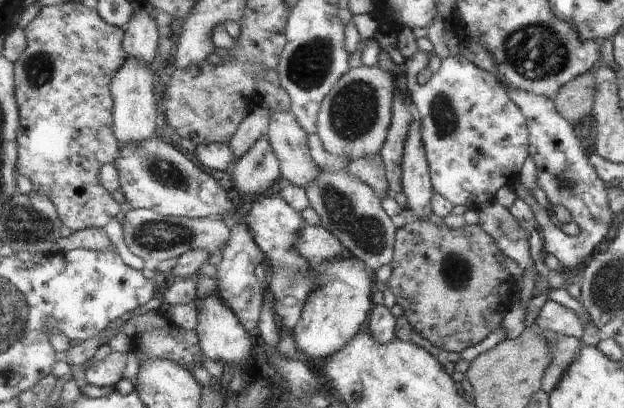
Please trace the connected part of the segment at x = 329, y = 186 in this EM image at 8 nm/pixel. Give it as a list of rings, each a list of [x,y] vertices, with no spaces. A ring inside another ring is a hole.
[[[347,167],[335,172],[322,170],[315,182],[307,186],[307,196],[323,220],[323,228],[331,231],[357,258],[363,260],[373,271],[394,261],[398,226],[387,214],[382,198],[362,178],[351,174]]]

